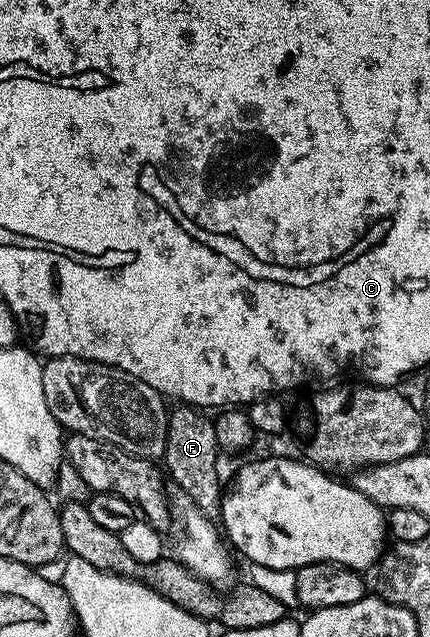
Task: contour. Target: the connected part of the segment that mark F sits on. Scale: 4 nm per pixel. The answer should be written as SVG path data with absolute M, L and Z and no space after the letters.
M182 404L174 408L169 415L169 434L165 444L164 472L169 472L168 480L177 484L176 488L188 495L196 503L197 507L206 515L214 519L221 515L221 498L223 496L223 485L221 489L221 473L217 470L217 436L215 435L215 424L205 417L206 414L200 408Z

